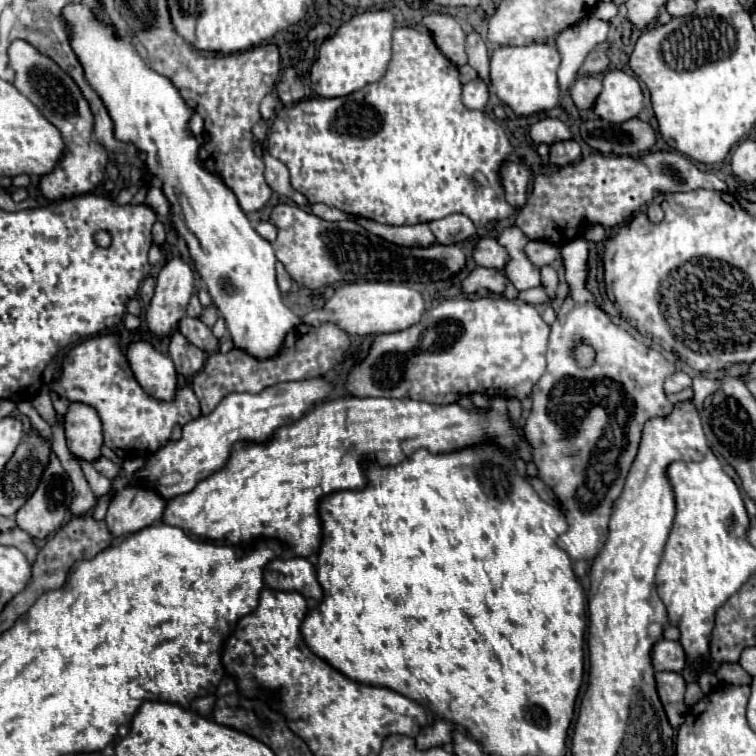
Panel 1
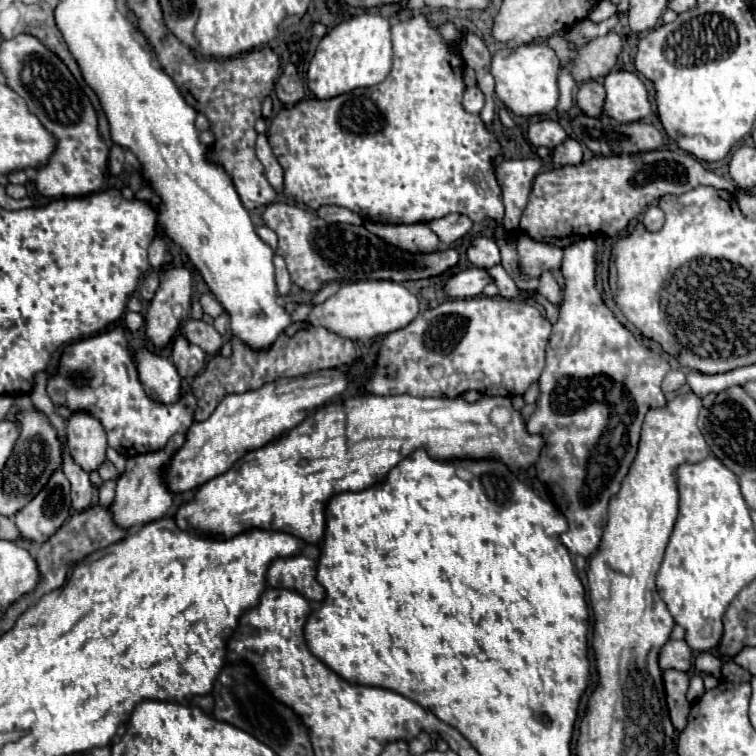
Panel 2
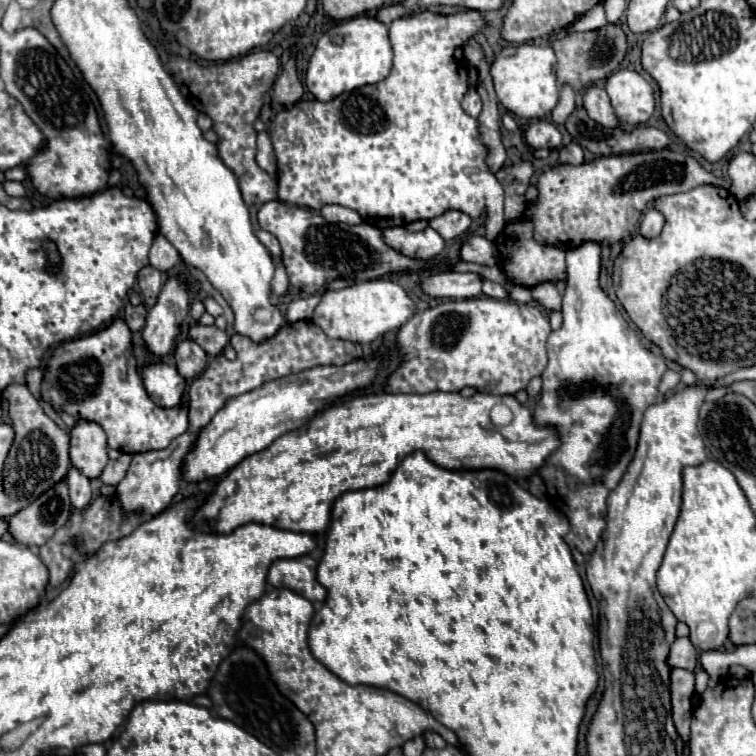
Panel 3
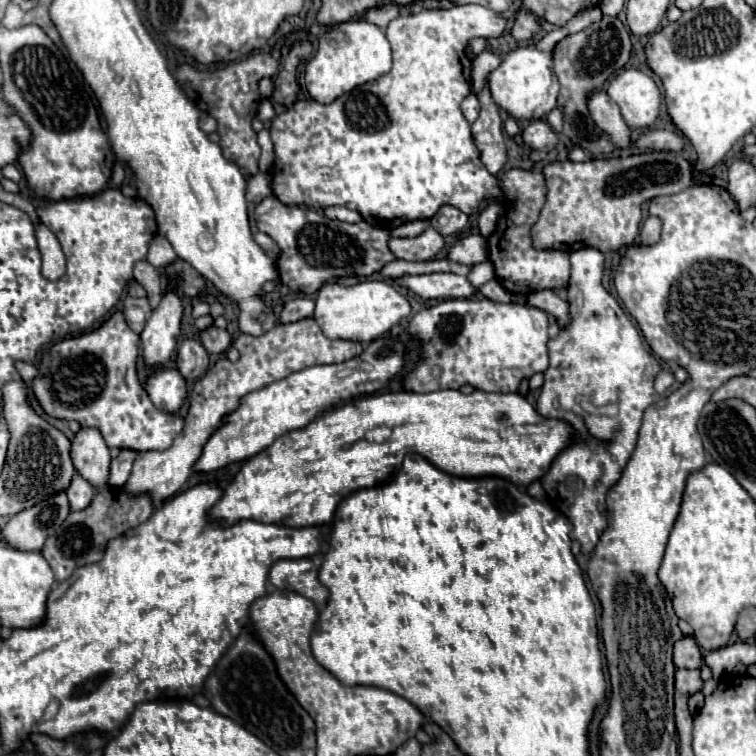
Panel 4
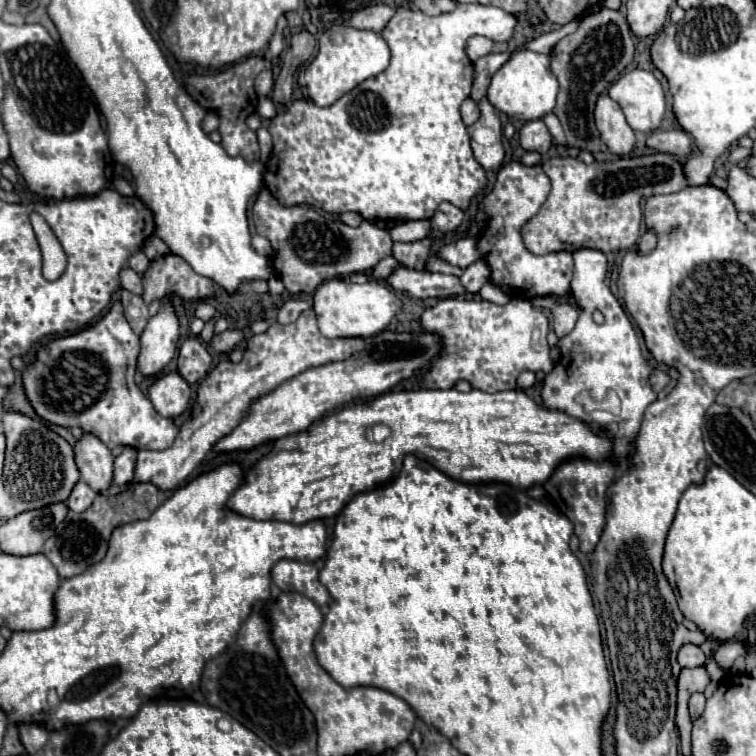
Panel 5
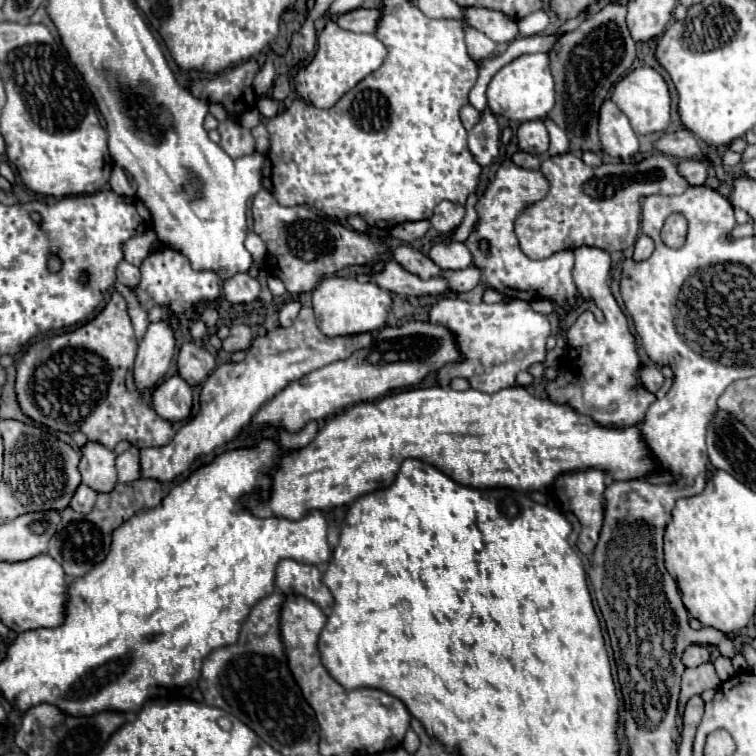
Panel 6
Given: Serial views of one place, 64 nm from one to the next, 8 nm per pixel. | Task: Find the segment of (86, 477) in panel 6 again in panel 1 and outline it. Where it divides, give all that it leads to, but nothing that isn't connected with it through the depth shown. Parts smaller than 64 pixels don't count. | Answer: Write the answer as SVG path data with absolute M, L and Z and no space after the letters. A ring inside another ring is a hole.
M72 402L68 414L64 416L68 450L84 462L96 462L100 458L100 448L104 444L102 424L92 406Z

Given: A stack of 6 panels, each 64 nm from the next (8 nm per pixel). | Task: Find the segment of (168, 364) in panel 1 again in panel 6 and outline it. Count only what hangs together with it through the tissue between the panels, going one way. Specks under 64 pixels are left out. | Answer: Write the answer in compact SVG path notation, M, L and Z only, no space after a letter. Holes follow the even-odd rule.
M170 376L152 392L152 406L168 422L186 420L192 410L192 388L180 376Z

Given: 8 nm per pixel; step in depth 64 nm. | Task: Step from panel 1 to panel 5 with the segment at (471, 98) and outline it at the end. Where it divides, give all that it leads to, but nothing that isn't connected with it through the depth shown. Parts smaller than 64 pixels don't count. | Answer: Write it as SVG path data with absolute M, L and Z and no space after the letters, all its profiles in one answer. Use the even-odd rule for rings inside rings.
M464 100L464 104L462 104L462 108L460 108L460 114L462 114L462 120L464 120L464 124L466 126L472 126L476 120L478 120L478 116L480 116L480 110L478 110L478 104L474 102L474 100Z

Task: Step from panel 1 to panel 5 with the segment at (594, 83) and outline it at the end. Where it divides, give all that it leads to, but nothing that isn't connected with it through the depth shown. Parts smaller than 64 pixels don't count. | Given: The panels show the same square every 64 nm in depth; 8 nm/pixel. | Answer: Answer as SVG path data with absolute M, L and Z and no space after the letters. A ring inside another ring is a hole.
M602 94L598 98L594 118L596 118L598 132L612 154L624 156L634 150L636 136L628 126L622 108L608 94Z

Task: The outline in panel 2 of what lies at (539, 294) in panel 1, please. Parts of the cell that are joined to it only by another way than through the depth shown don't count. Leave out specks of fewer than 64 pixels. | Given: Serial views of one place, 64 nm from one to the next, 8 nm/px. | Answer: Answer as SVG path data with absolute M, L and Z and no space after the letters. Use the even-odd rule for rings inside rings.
M501 264L488 269L489 275L493 278L499 289L499 294L506 298L523 299L515 283Z

